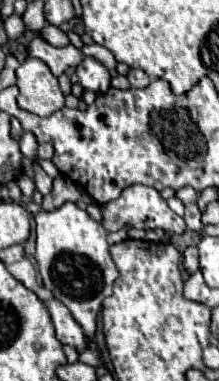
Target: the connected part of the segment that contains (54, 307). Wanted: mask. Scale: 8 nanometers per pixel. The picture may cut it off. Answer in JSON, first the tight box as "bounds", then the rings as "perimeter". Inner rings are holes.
{"bounds":[45,298,85,352],"perimeter":[[[57,298],[47,300],[45,306],[51,314],[51,320],[53,320],[59,342],[61,344],[71,344],[71,346],[77,348],[77,352],[81,352],[85,348],[85,334],[83,334],[79,322],[69,314],[69,308],[63,302],[59,302]]]}

